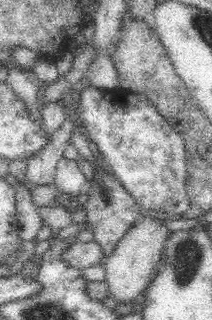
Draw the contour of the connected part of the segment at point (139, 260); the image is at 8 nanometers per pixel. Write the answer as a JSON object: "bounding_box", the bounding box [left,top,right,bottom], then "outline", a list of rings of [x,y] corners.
{"bounding_box":[104,215,169,302],"outline":[[[141,215],[129,227],[129,231],[121,237],[117,247],[104,259],[105,280],[110,297],[117,302],[133,302],[142,298],[148,285],[156,276],[157,263],[162,262],[160,253],[163,250],[165,239],[169,231],[163,225],[163,220]]]}

